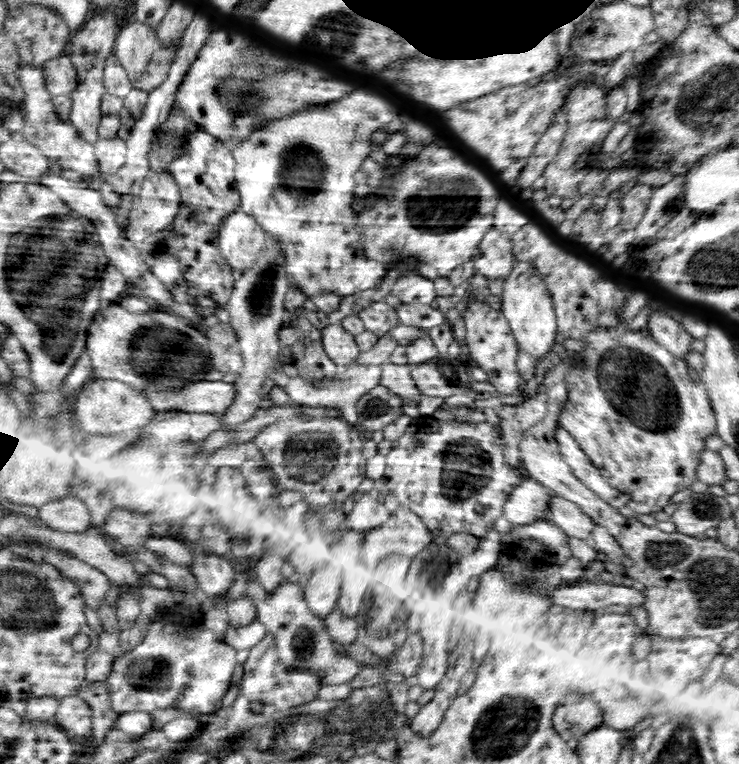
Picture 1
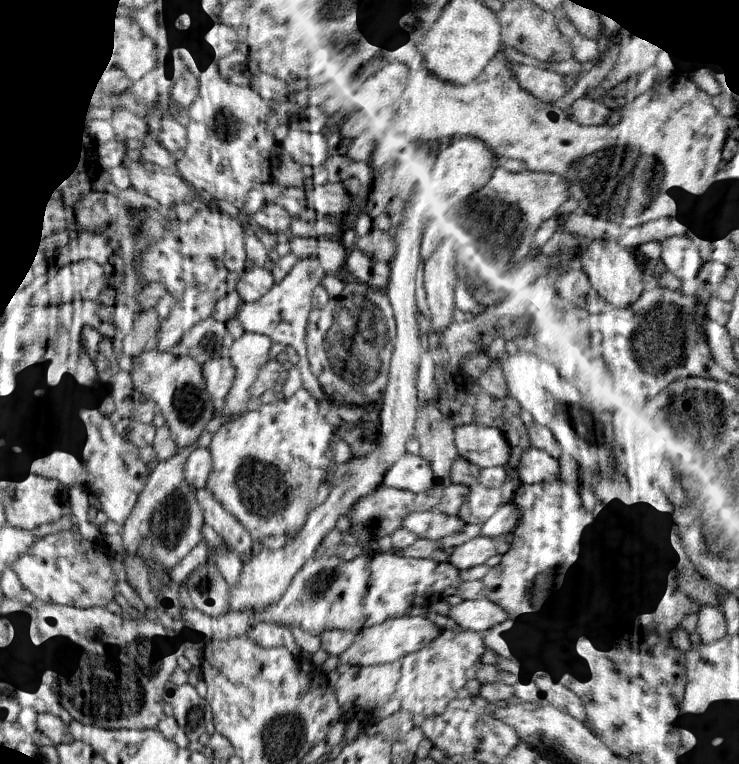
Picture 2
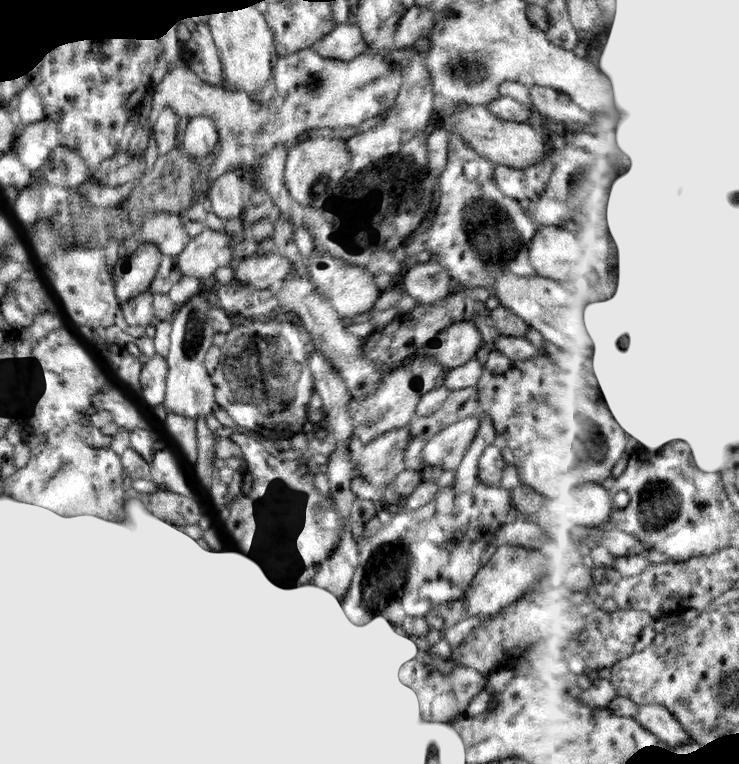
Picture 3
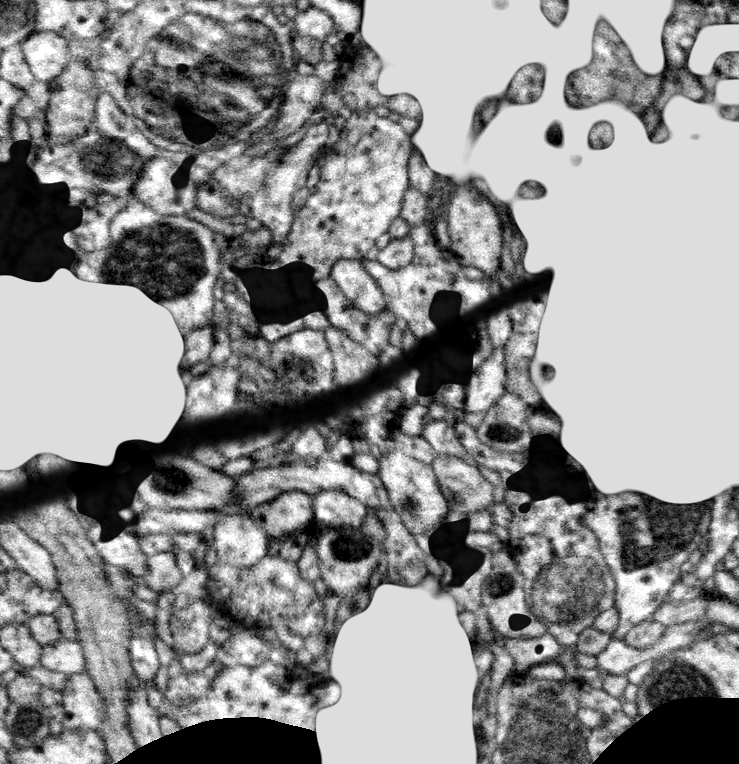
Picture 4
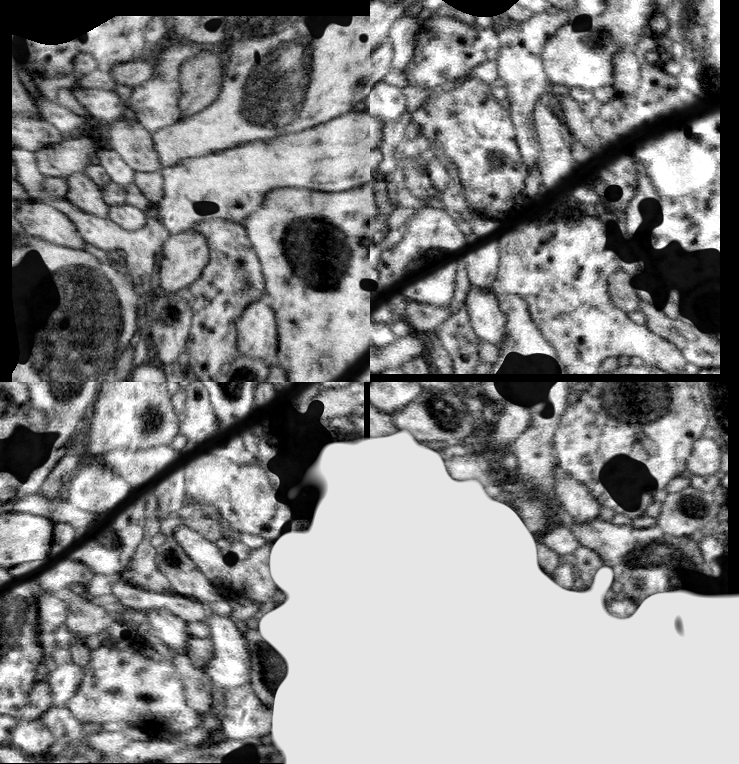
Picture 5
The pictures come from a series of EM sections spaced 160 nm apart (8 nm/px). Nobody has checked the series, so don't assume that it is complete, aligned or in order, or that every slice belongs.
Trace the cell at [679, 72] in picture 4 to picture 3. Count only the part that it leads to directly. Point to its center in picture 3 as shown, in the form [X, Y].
[668, 729]

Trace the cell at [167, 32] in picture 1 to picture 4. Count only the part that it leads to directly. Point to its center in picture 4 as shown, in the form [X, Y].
[74, 97]

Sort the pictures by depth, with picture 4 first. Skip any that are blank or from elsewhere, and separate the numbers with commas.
4, 3, 2, 1, 5

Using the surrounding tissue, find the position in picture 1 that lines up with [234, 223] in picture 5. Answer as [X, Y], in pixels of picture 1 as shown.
[216, 139]

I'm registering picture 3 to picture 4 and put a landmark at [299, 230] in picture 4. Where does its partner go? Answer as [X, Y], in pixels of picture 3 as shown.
[527, 371]

